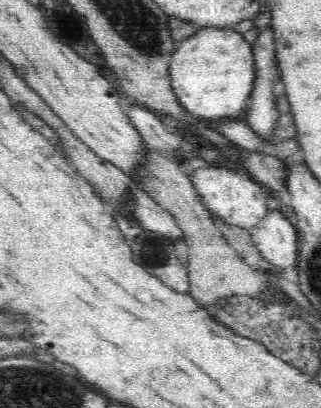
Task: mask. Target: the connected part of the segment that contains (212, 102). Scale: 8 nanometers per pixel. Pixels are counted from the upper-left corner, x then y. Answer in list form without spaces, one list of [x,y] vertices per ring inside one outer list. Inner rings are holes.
[[[205,27],[193,39],[175,47],[169,66],[170,82],[180,106],[204,118],[236,116],[245,111],[255,81],[251,45],[231,27]]]

